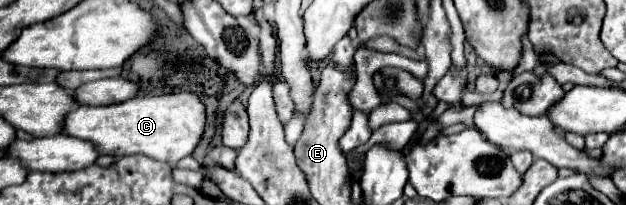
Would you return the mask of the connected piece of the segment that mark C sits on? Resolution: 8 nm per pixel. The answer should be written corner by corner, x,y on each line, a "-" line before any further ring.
164,93
164,95
138,95
124,103
90,107
78,105
64,117
64,131
78,139
90,139
98,145
100,155
124,157
124,155
146,155
164,163
176,163
190,155
200,141
204,131
206,113
204,105
192,93

